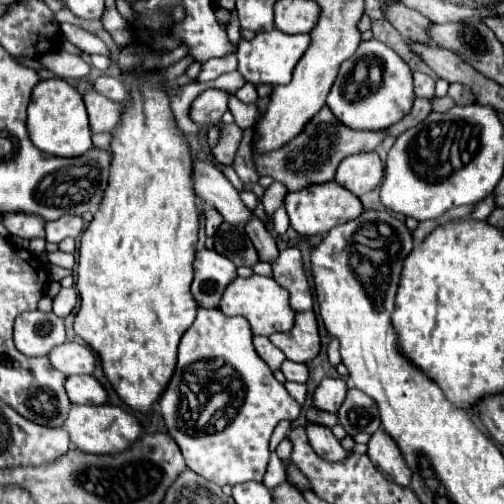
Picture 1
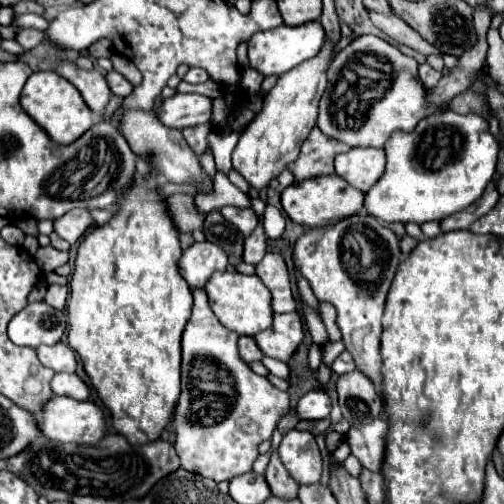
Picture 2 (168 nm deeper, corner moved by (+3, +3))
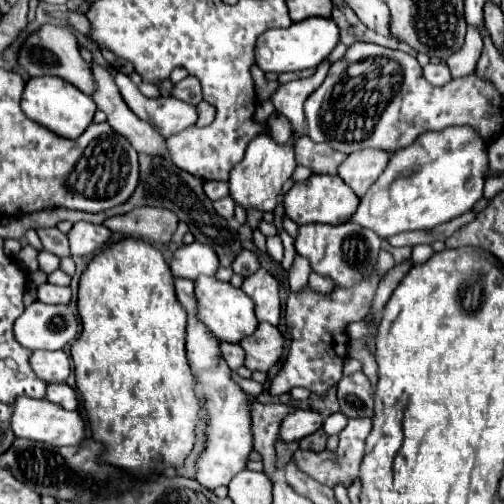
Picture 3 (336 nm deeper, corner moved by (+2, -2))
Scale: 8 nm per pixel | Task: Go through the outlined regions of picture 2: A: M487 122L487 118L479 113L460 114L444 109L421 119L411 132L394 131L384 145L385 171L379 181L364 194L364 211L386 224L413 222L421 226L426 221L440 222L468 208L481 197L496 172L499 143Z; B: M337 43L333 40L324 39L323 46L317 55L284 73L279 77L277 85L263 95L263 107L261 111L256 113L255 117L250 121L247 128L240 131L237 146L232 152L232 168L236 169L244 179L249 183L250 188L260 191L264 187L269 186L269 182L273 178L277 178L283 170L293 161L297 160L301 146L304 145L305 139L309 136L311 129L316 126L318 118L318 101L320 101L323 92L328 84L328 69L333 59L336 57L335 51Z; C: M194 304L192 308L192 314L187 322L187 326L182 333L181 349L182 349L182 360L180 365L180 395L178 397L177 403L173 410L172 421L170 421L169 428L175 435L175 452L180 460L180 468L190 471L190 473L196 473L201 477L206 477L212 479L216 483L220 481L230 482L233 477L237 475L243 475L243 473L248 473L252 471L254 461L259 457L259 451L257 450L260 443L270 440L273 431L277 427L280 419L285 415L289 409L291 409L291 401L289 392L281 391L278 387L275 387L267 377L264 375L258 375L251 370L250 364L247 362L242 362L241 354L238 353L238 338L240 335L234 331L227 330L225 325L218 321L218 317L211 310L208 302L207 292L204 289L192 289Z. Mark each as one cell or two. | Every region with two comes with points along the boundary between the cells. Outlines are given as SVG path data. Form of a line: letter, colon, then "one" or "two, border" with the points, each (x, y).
A: one
B: one
C: one

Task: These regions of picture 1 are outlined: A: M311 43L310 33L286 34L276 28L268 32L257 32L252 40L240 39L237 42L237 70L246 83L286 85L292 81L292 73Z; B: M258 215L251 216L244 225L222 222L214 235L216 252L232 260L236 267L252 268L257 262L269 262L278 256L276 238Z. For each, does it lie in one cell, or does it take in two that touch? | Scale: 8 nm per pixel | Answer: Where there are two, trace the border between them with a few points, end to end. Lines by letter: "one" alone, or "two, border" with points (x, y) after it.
A: one
B: two, border (243, 225), (244, 232), (256, 250), (259, 260)

